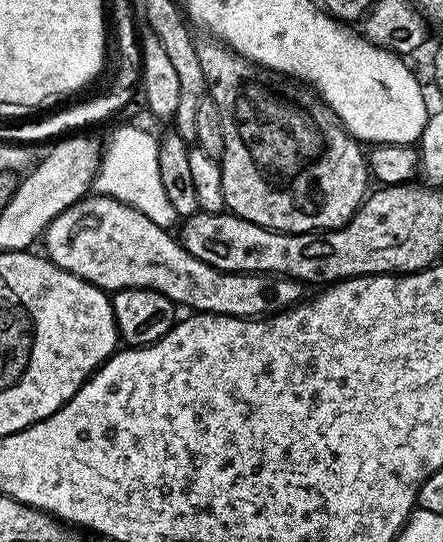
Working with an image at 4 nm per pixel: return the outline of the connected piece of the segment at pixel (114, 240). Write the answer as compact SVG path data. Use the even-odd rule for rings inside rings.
M87 195L56 215L56 219L52 219L44 234L44 253L64 271L101 289L151 289L173 301L175 306L187 305L190 308L187 310L200 313L223 313L229 317L261 319L284 313L303 300L303 282L294 281L290 277L275 277L272 273L225 273L189 253L182 246L181 240L172 234L174 233L169 228L157 226L152 219L116 198Z

